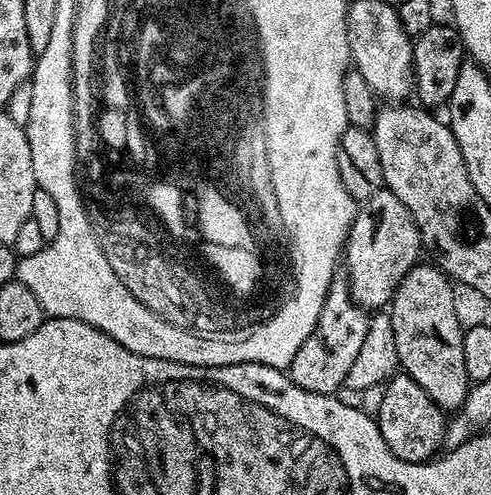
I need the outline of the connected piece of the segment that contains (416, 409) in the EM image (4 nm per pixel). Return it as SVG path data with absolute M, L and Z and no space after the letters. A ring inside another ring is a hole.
M395 374L383 386L383 401L376 414L376 422L388 449L392 449L396 457L409 463L425 463L435 458L437 447L442 443L442 434L446 431L445 417L443 408L437 407L409 375Z

